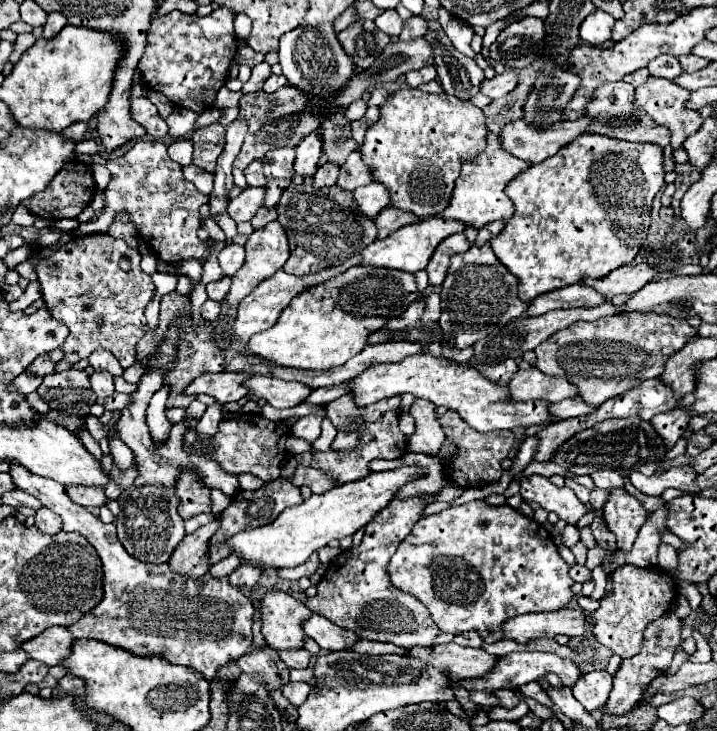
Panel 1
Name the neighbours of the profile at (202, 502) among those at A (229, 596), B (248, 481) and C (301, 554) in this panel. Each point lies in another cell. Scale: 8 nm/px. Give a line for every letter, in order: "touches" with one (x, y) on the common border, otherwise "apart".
A: apart
B: apart
C: apart

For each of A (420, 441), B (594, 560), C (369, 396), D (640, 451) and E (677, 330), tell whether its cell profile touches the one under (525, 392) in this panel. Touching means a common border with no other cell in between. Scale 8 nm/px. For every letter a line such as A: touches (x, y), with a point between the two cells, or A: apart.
A: apart
B: apart
C: touches (524, 401)
D: apart
E: touches (560, 376)

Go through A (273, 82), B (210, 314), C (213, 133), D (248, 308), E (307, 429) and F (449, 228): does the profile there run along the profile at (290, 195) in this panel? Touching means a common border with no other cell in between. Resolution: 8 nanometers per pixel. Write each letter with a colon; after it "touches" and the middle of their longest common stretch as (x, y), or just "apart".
A: apart
B: apart
C: apart
D: touches (320, 269)
E: apart
F: touches (367, 245)

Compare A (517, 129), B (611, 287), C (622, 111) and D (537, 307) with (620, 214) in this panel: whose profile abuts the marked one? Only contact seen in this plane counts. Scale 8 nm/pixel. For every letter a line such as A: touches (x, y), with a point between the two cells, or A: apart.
A: touches (558, 149)
B: touches (606, 274)
C: touches (625, 140)
D: touches (553, 290)

